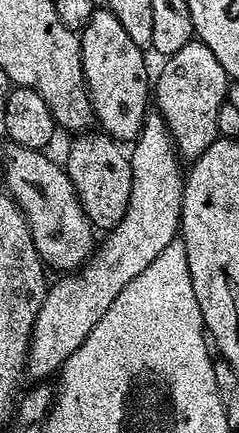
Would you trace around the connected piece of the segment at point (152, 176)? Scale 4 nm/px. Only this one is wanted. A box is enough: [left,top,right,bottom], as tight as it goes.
[26,117,185,381]

